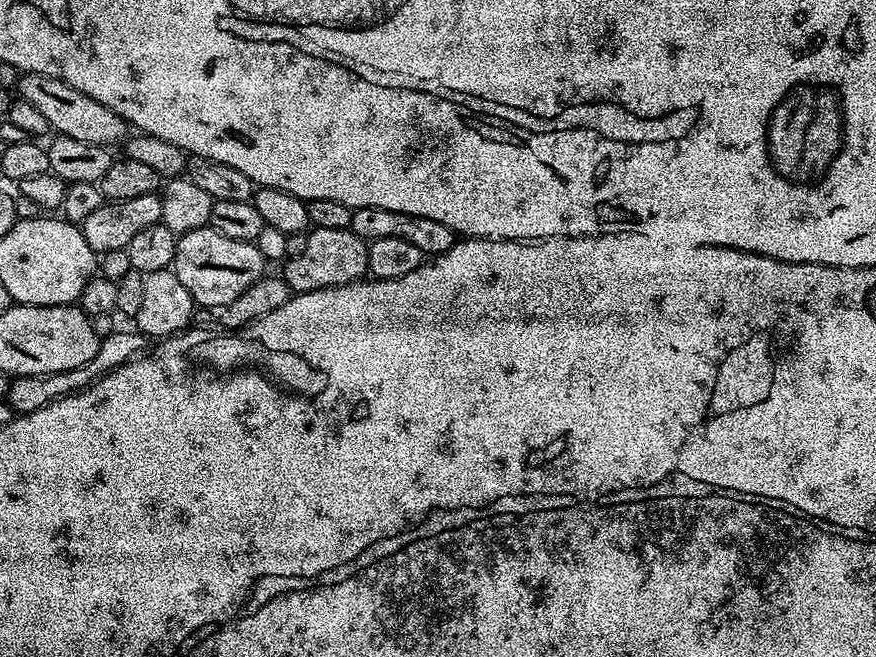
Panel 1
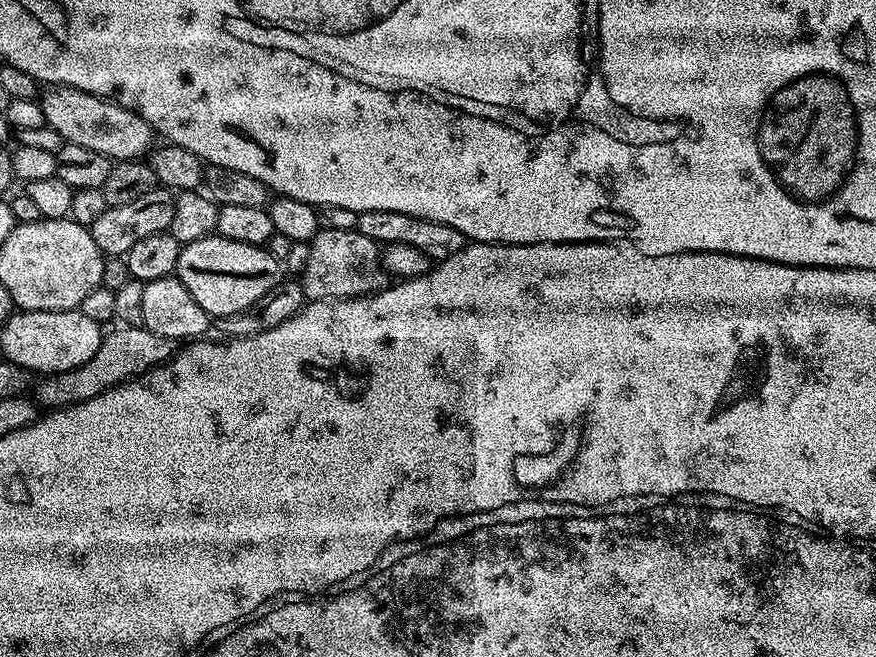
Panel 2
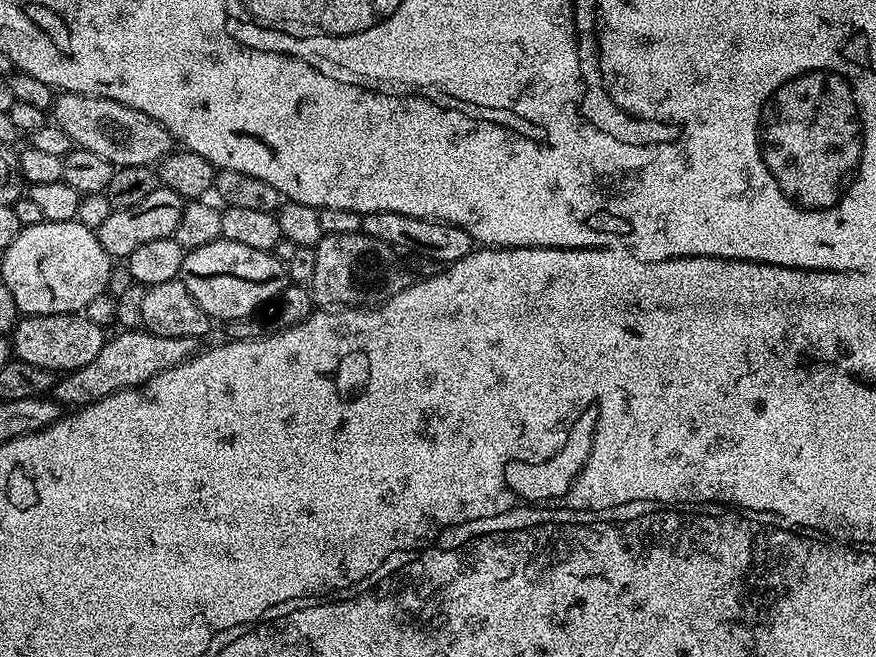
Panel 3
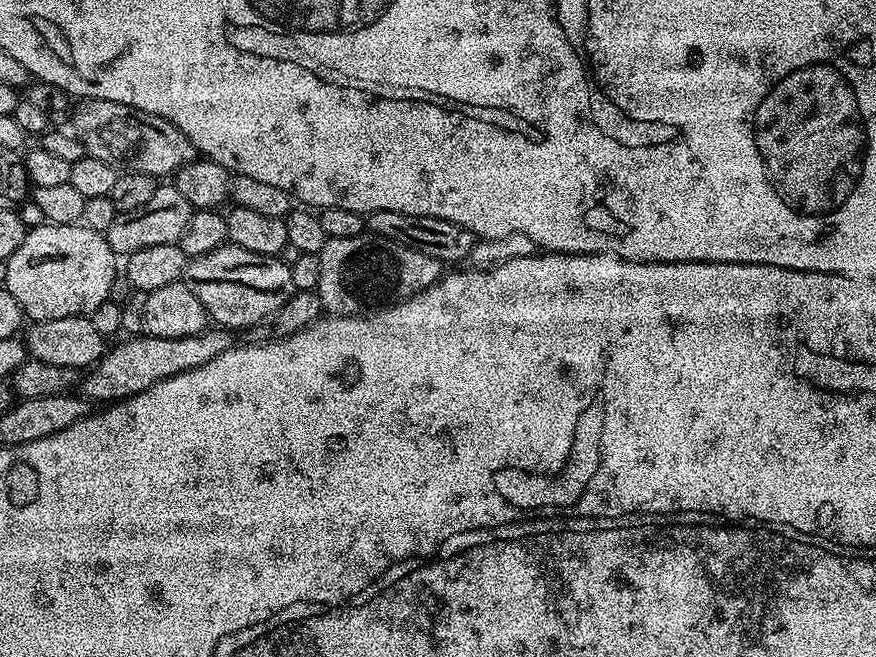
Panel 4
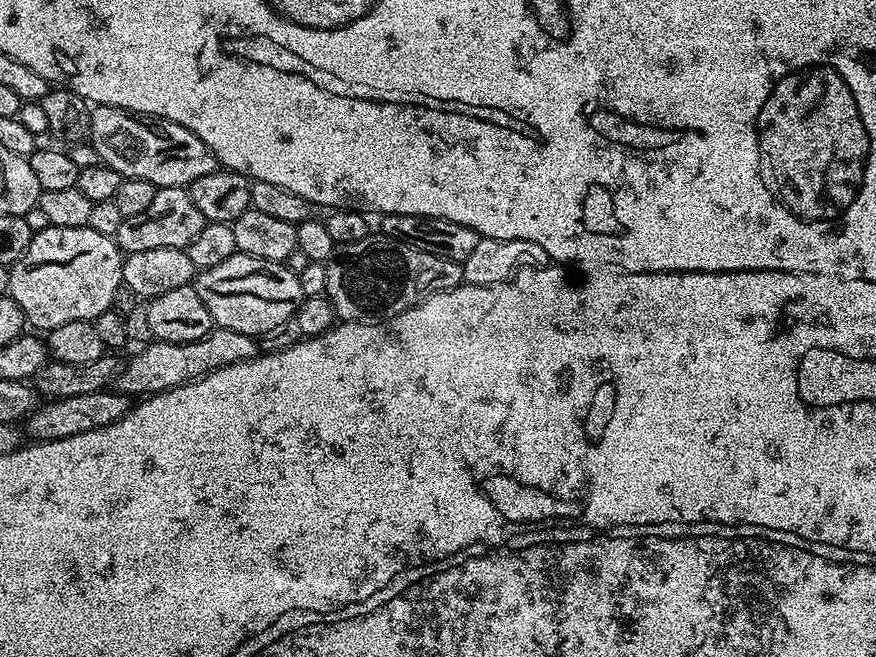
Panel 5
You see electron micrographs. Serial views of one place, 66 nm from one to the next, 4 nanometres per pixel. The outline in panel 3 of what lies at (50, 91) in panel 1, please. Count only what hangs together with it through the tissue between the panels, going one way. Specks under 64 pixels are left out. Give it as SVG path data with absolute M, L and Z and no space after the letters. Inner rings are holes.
M60 92L53 99L50 116L54 124L69 135L75 147L102 154L102 158L106 158L116 168L159 165L174 148L172 135L154 118L101 96Z

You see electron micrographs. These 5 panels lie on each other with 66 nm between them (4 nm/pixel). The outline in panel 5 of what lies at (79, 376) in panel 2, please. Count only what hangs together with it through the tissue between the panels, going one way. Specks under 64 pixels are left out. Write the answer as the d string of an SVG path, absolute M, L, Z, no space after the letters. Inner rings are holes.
M213 327L198 342L186 342L175 344L174 342L162 342L156 340L149 342L139 349L137 356L132 356L121 367L120 373L114 381L115 391L129 398L147 398L158 392L165 392L171 388L177 388L188 384L191 380L201 380L206 374L218 370L222 366L241 364L244 360L250 360L257 355L258 344L251 336L238 334L238 330L226 330Z

